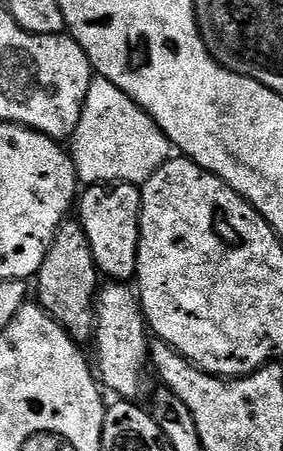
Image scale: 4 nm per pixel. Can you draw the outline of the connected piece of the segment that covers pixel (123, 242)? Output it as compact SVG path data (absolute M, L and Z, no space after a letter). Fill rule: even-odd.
M96 183L87 186L76 203L76 218L88 233L92 257L110 281L130 281L138 274L142 189L132 183ZM86 190L86 192L84 192ZM130 279L130 280L126 280Z

